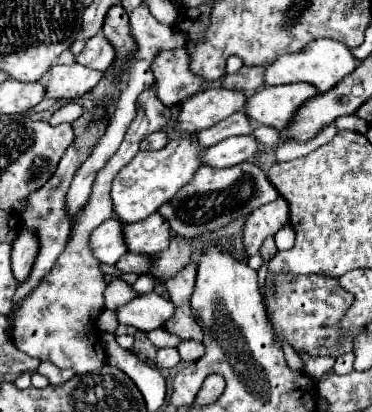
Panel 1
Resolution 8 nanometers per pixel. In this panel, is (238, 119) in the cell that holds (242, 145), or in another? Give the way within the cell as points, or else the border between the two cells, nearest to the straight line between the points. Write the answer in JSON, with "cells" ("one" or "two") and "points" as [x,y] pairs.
{"cells":"two","points":[[204,148],[214,146],[215,144],[217,144],[217,142],[221,142],[221,140],[226,140],[227,138],[242,135],[252,135]]}

